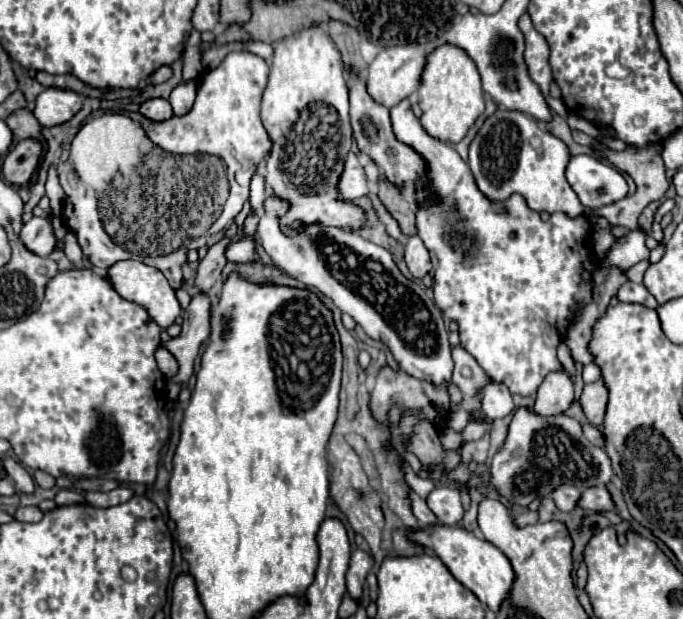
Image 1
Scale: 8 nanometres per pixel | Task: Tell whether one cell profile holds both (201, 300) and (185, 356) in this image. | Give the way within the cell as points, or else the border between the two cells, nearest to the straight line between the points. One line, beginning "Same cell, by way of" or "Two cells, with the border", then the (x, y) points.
Same cell, by way of (191, 345)

